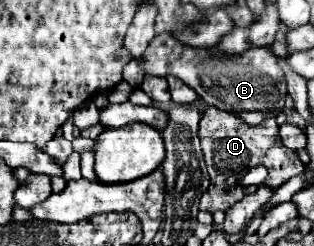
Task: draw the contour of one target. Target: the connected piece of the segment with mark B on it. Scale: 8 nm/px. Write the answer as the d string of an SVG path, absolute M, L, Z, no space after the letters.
M162 33L152 39L150 47L142 55L142 61L146 73L158 77L174 75L182 79L204 103L238 115L246 125L258 125L268 117L278 117L278 113L284 109L286 81L282 79L278 57L266 47L254 47L240 55L230 55L210 49L192 49L182 45L170 33Z

